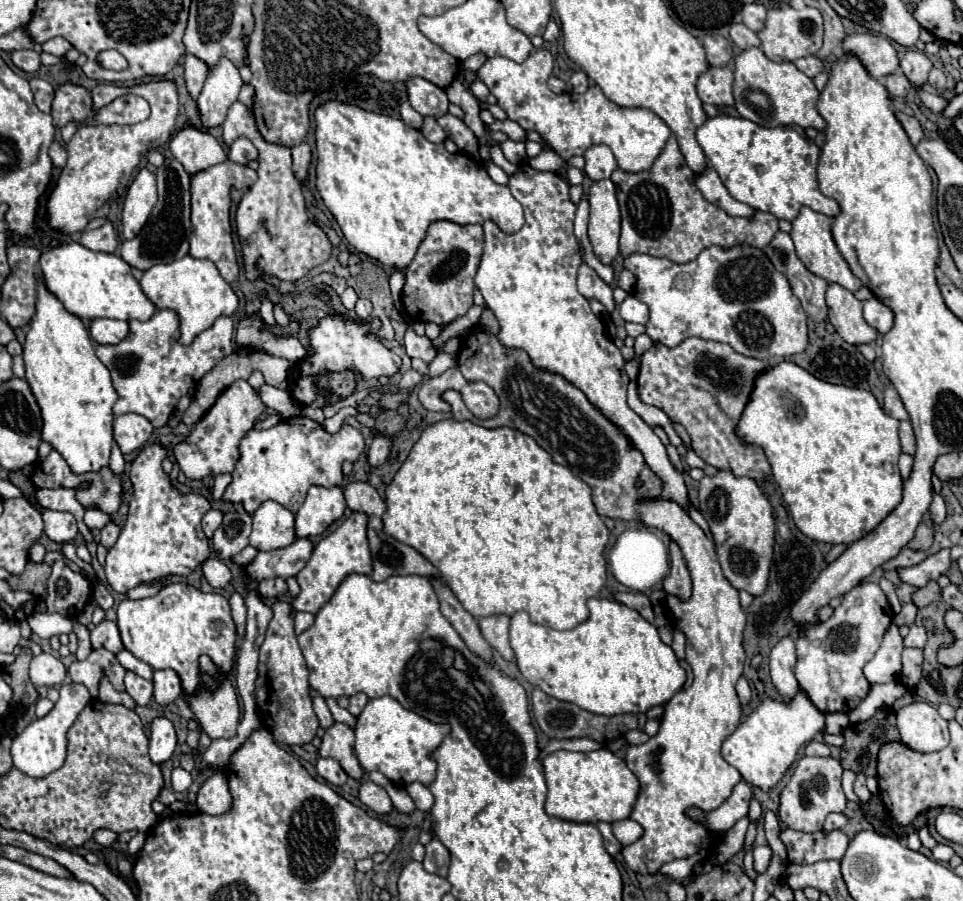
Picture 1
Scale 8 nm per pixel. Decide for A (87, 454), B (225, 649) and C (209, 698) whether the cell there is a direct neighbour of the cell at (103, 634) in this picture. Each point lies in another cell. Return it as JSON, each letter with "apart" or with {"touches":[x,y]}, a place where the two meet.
{"A":"apart","B":{"touches":[119,634]},"C":"apart"}

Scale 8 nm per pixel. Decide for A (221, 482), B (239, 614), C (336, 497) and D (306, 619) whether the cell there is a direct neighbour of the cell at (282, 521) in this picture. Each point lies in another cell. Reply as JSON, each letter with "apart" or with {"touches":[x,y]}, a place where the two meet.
{"A":"apart","B":"apart","C":{"touches":[294,526]},"D":"apart"}

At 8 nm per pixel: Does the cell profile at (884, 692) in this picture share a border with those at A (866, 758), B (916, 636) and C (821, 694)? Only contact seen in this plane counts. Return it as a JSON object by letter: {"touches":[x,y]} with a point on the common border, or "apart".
{"A":{"touches":[871,715]},"B":"apart","C":{"touches":[861,701]}}

